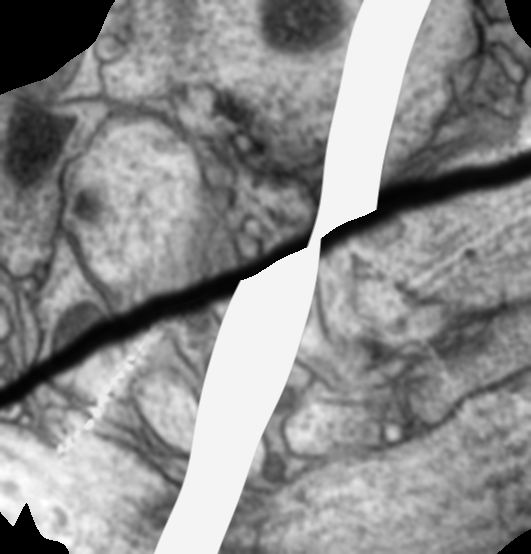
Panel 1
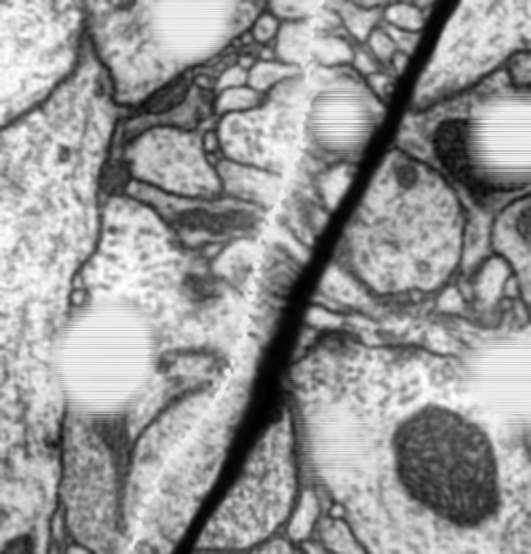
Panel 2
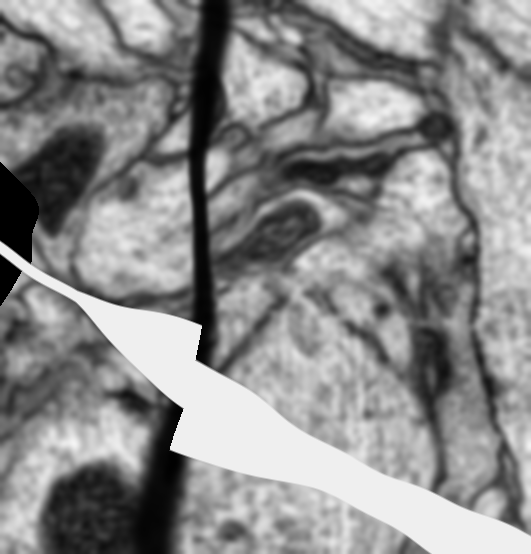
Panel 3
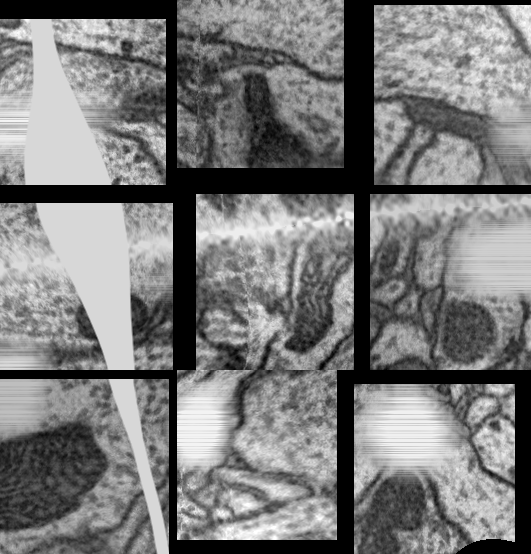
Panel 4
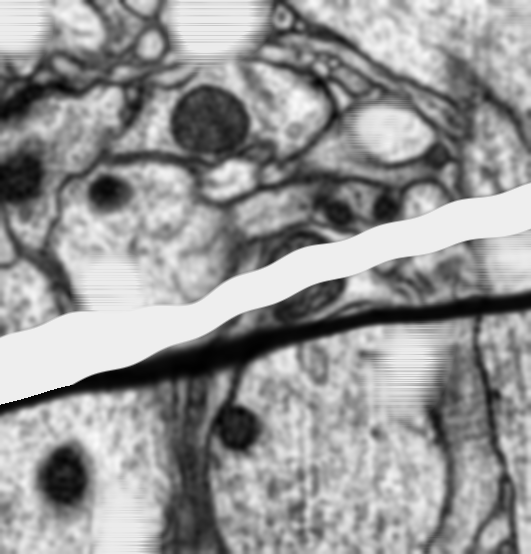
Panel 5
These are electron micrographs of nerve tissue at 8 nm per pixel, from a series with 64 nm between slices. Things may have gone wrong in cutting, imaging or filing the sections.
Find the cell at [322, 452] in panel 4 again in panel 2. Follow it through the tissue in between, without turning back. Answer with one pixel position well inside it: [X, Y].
[403, 225]

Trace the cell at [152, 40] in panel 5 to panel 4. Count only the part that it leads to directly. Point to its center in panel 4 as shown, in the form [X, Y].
[480, 406]

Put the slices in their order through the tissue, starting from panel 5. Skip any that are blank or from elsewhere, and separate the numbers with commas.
5, 1, 3, 2, 4

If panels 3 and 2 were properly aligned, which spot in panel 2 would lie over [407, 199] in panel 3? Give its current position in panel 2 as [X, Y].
[143, 252]

